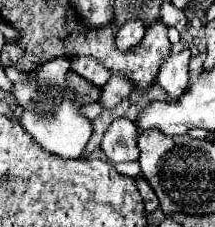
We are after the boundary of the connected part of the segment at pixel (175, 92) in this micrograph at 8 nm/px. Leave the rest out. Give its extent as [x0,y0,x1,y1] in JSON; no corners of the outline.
[157,39,191,99]

